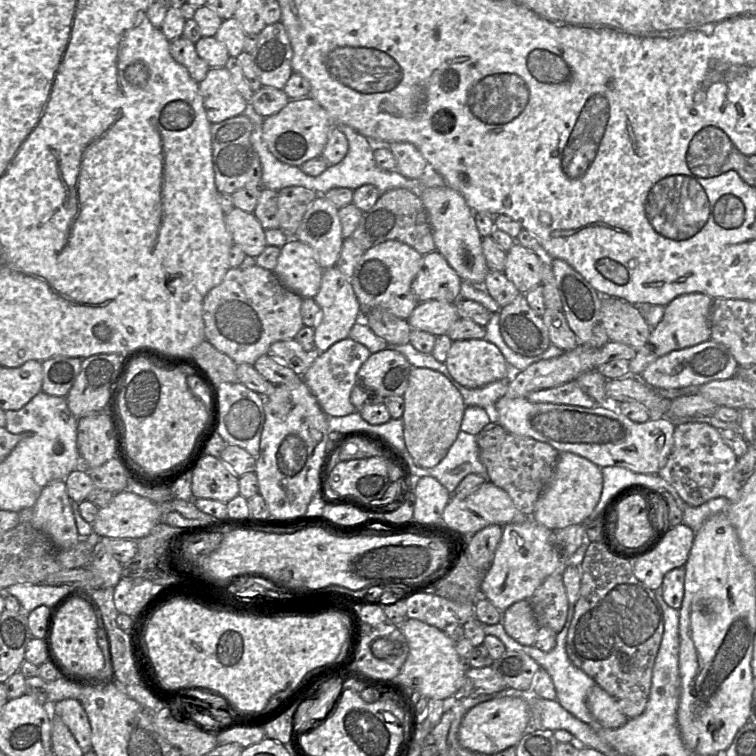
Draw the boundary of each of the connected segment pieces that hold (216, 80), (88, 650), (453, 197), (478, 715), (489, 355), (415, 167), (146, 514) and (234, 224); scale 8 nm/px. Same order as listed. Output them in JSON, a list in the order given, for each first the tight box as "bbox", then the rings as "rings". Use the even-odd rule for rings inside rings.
[{"bbox":[199,66,248,124],"rings":[[[225,66],[210,68],[199,89],[211,124],[241,115],[247,107],[248,102],[238,92]]]},{"bbox":[52,599,106,678],"rings":[[[82,599],[71,600],[59,611],[52,632],[52,646],[66,672],[73,677],[96,678],[106,671],[106,660],[96,640],[94,613]]]},{"bbox":[420,186,489,286],"rings":[[[449,186],[424,188],[420,197],[429,217],[436,250],[463,281],[482,286],[489,271],[482,249],[482,236],[476,222],[475,212],[467,205],[464,197]]]},{"bbox":[458,697,530,755],"rings":[[[503,697],[482,702],[471,708],[462,718],[458,741],[473,752],[492,755],[509,747],[517,746],[526,734],[530,720],[530,708],[525,698]]]},{"bbox":[445,339,511,388],"rings":[[[486,339],[455,340],[445,365],[452,377],[467,388],[478,388],[511,375],[499,348]]]},{"bbox":[387,142,429,179],"rings":[[[394,142],[387,145],[397,160],[396,170],[404,177],[421,179],[429,171],[429,164],[411,143]]]},{"bbox":[93,490,159,540],"rings":[[[129,490],[114,493],[111,502],[98,510],[93,532],[101,537],[140,540],[159,523],[159,506]]]},{"bbox":[225,208,266,257],"rings":[[[239,208],[225,214],[225,223],[232,236],[246,255],[258,257],[266,248],[265,229],[255,215]]]}]

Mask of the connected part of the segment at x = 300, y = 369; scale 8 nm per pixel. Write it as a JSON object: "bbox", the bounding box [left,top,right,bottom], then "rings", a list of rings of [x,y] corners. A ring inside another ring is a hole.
{"bbox":[267,339,320,376],"rings":[[[290,339],[273,343],[267,355],[303,376],[320,353],[316,348],[306,351],[296,339]]]}

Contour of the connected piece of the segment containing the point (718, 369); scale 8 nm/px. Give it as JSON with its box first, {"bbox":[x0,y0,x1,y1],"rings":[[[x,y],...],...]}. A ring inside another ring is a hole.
{"bbox":[640,339,738,389],"rings":[[[709,339],[694,346],[673,350],[659,357],[643,370],[640,377],[654,389],[677,389],[731,378],[736,375],[738,367],[737,361],[725,345]]]}

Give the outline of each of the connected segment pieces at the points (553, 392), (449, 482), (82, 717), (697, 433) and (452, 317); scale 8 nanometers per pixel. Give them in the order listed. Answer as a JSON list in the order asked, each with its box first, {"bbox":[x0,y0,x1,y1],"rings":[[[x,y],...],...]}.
[{"bbox":[526,380,596,408],"rings":[[[572,380],[551,388],[533,391],[526,397],[533,403],[554,403],[592,408],[596,402]]]},{"bbox":[413,431,487,494],"rings":[[[459,431],[446,456],[433,468],[413,470],[416,476],[427,475],[438,480],[450,494],[469,474],[486,477],[487,470],[479,458],[476,435]]]},{"bbox":[49,699,92,753],"rings":[[[64,699],[49,708],[52,715],[58,716],[69,728],[83,753],[92,750],[91,726],[88,716],[76,699]]]},{"bbox":[658,422,743,507],"rings":[[[701,422],[681,423],[674,430],[673,440],[672,451],[658,475],[675,488],[683,501],[690,506],[697,507],[717,497],[724,497],[730,502],[738,500],[743,485],[735,479],[735,465],[738,458],[723,442],[717,428]]]},{"bbox":[407,300,459,336],"rings":[[[428,300],[418,303],[407,321],[412,329],[440,336],[447,334],[459,318],[456,303]]]}]

